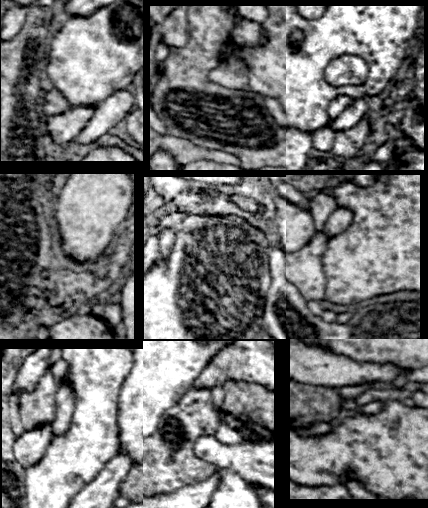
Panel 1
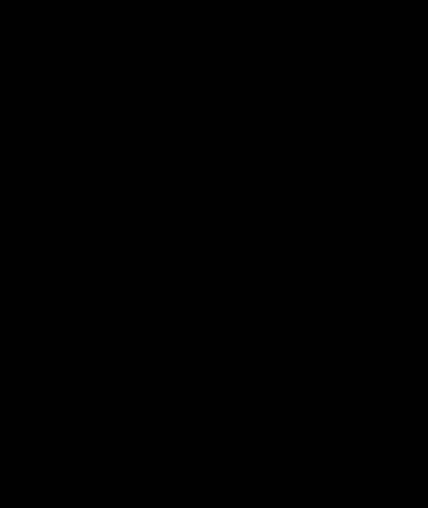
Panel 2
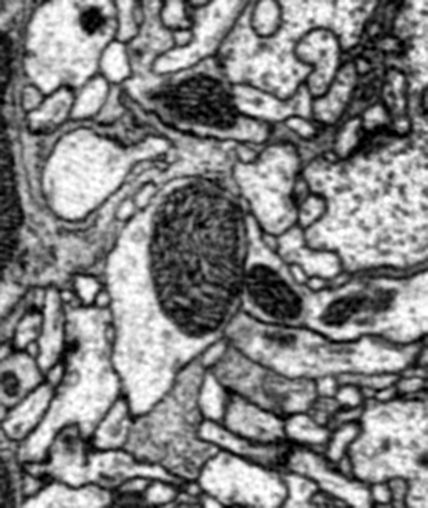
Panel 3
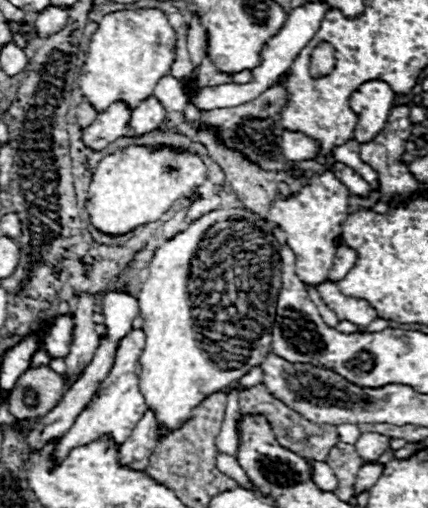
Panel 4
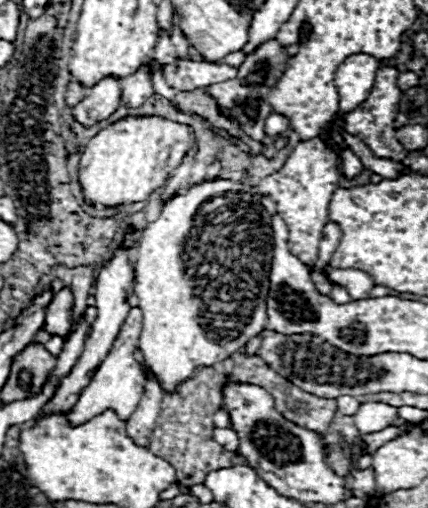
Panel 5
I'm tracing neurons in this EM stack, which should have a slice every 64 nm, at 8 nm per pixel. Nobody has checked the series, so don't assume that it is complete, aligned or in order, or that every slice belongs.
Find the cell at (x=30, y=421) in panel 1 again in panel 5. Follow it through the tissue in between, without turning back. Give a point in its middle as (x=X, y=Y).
(x=30, y=371)

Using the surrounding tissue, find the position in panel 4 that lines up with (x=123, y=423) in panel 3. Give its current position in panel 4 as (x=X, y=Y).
(x=141, y=451)

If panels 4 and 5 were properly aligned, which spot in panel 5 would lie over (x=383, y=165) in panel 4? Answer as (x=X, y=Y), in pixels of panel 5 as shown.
(x=370, y=136)

